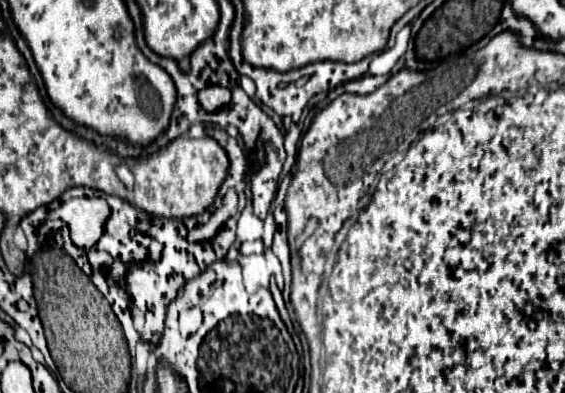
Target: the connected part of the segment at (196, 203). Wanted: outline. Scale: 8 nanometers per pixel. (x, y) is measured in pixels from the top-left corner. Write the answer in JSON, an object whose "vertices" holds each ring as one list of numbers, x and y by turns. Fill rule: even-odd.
{"vertices":[[180,136,168,144,162,152,152,154,146,162,126,160,136,178,132,190,132,206,146,210,158,218,190,218,202,214,212,206,222,182,228,176,230,160,226,150,210,136,206,138,188,138]]}

